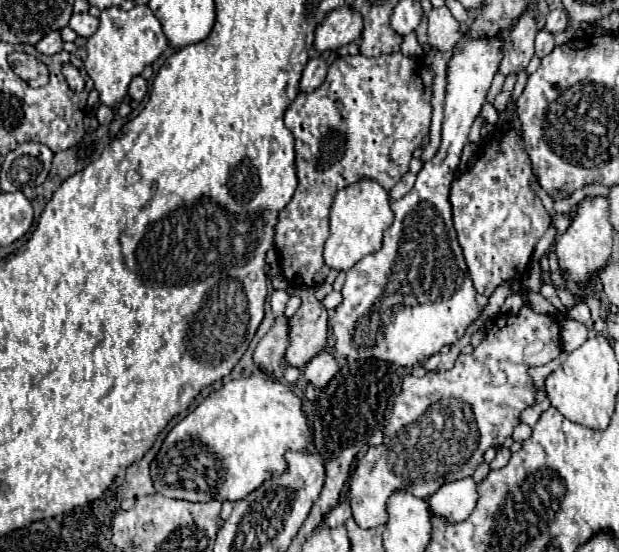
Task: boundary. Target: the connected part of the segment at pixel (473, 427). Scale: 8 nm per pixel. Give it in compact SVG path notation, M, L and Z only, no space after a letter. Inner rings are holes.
M523 305L515 315L497 317L475 351L459 355L453 369L429 371L423 377L405 375L401 393L393 401L391 417L385 427L385 441L377 447L369 447L369 451L357 461L357 467L349 479L347 501L357 525L373 529L387 523L387 501L395 491L407 489L415 497L429 499L443 483L473 475L483 463L483 453L489 447L501 447L505 439L511 437L513 427L521 423L521 411L535 405L537 389L527 369L547 365L551 359L561 355L563 349L559 331L561 327L555 317L535 313L529 305Z

